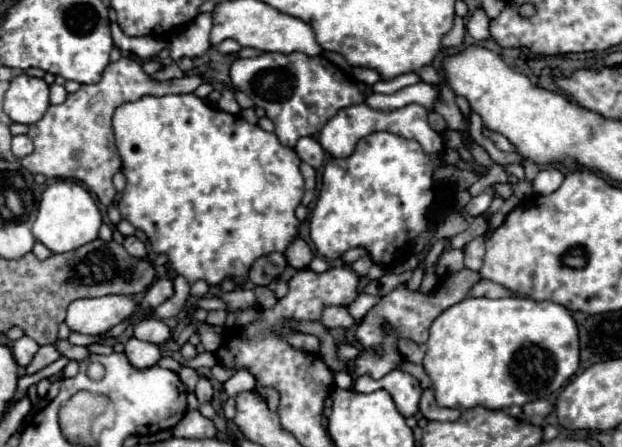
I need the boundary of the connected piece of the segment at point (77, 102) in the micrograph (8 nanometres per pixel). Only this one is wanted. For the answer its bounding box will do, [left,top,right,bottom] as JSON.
[20,57,202,205]

